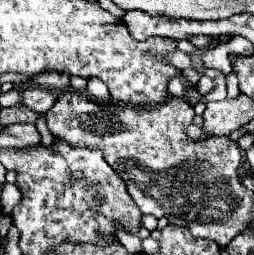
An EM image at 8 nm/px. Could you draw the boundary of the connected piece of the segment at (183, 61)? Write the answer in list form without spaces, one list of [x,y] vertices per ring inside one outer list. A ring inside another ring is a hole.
[[[178,50],[174,54],[170,54],[170,58],[166,58],[166,62],[170,62],[178,70],[184,70],[184,68],[190,68],[192,66],[190,64],[190,56],[184,54],[184,52],[178,52]]]

